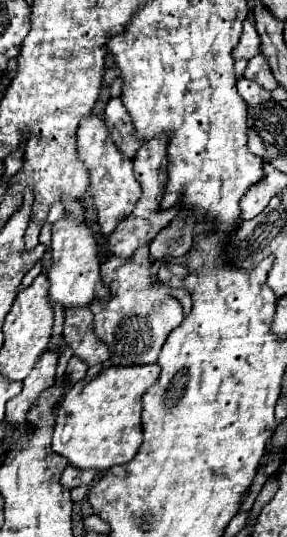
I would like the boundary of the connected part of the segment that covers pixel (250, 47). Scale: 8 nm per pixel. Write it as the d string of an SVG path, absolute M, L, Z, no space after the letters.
M249 17L243 23L243 35L239 39L239 45L233 49L233 59L251 59L257 53L259 53L259 35Z

